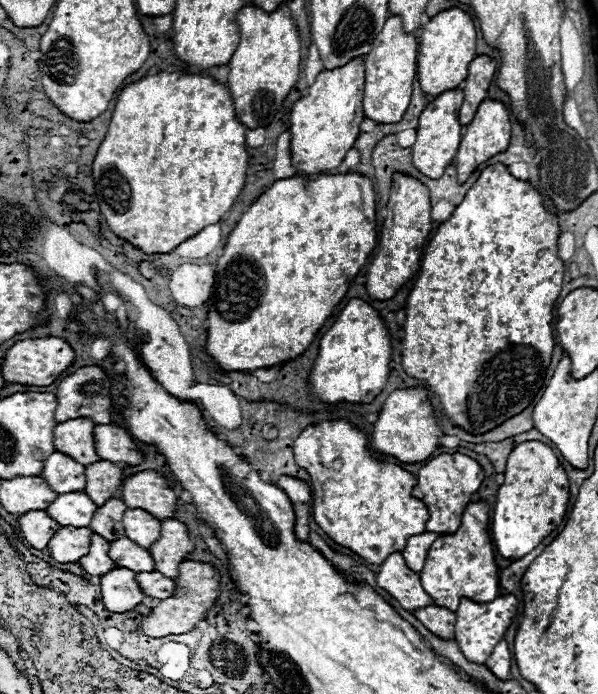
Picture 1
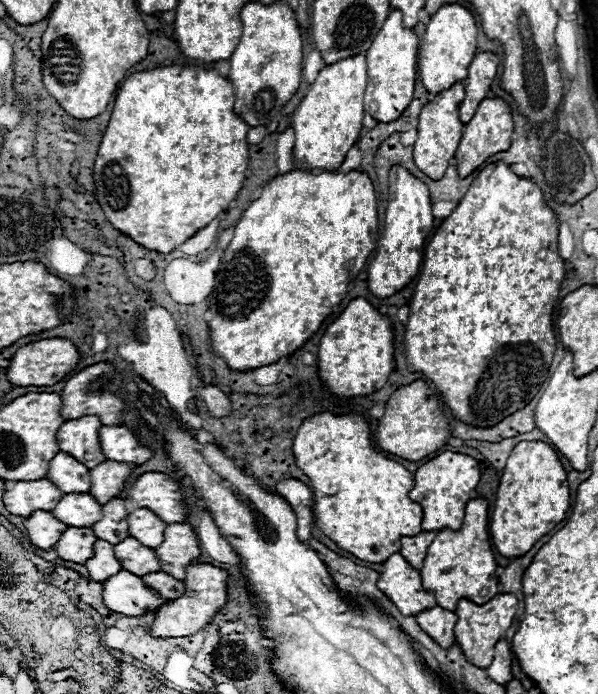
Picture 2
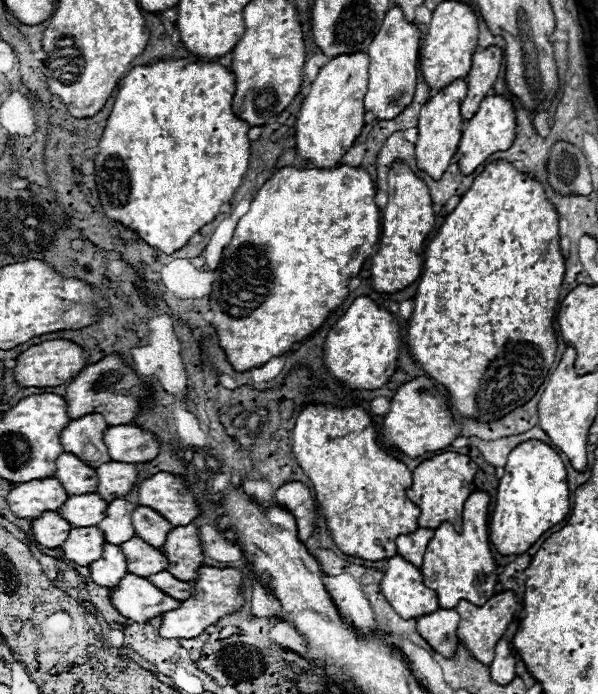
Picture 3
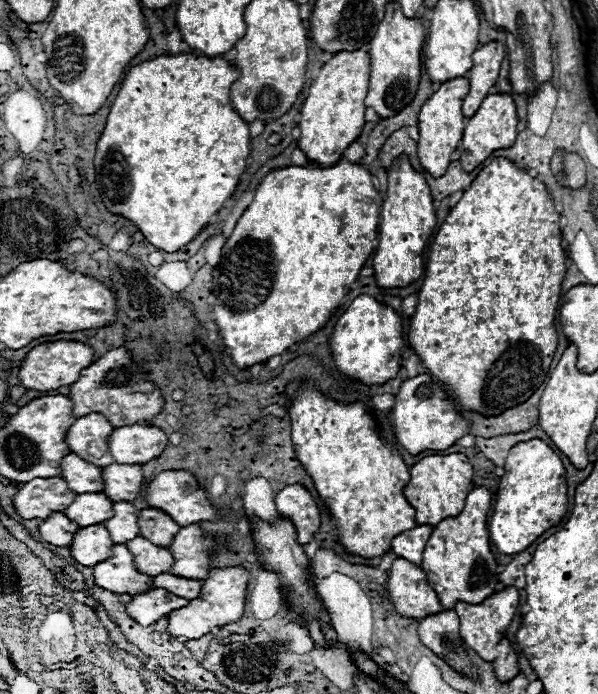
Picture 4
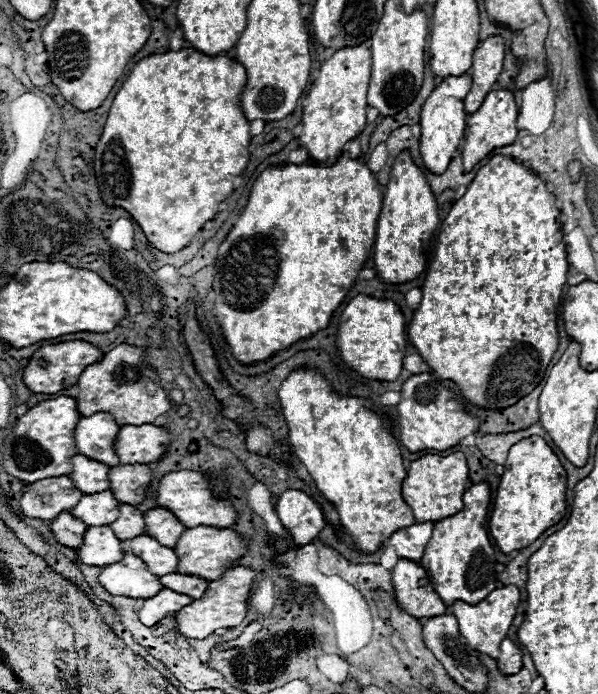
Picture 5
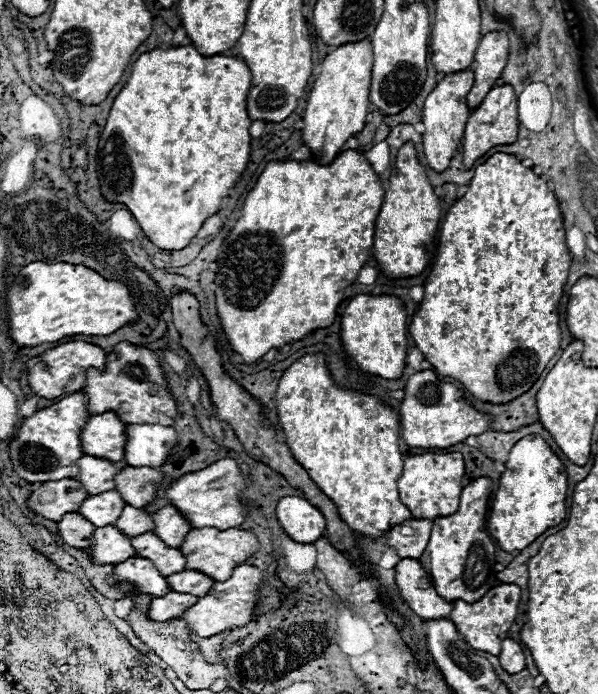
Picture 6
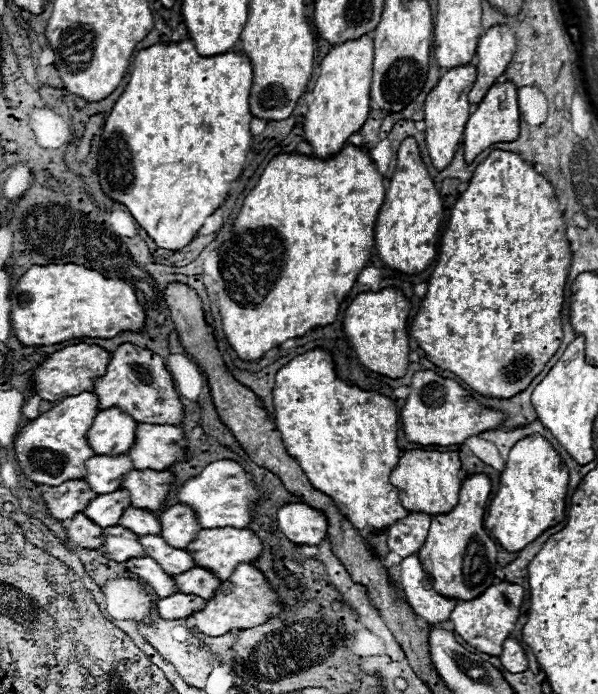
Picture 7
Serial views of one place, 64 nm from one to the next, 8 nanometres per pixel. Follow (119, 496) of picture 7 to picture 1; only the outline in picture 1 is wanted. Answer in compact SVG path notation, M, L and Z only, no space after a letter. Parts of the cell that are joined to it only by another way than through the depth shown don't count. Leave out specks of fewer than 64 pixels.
M84 492L58 494L56 500L46 508L46 514L62 526L86 528L96 512L96 504Z

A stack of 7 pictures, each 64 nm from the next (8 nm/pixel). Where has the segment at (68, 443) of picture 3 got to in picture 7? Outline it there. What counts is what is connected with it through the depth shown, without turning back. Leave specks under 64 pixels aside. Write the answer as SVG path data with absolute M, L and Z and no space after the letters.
M108 408L96 414L90 430L86 432L88 446L98 456L126 454L134 444L136 422L122 414L118 408Z

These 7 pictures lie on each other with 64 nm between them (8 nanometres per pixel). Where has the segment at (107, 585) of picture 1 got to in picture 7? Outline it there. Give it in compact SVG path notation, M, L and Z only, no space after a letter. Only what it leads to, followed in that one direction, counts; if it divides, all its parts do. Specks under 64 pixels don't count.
M176 592L168 598L156 600L156 612L164 620L188 618L196 608L204 608L204 600L200 596L194 596L194 594Z

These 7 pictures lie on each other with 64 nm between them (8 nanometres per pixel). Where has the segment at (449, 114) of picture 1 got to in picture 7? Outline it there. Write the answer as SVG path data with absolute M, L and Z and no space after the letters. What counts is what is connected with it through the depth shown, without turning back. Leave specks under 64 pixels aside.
M468 64L468 66L452 68L440 78L436 88L428 94L428 98L424 102L426 150L428 150L428 156L430 156L430 162L436 170L444 170L452 162L452 158L458 150L458 144L460 144L462 134L464 134L464 126L468 122L468 116L470 116L468 92L472 90L474 80L476 80L476 68L474 66Z

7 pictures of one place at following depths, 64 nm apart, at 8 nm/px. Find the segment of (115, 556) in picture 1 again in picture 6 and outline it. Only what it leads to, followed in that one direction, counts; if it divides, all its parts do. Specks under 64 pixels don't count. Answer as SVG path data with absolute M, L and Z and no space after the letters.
M146 532L144 536L134 536L132 546L136 550L136 556L150 560L162 576L170 576L172 572L182 572L184 570L186 558L182 556L182 552L176 550L176 548L166 546L152 532Z

